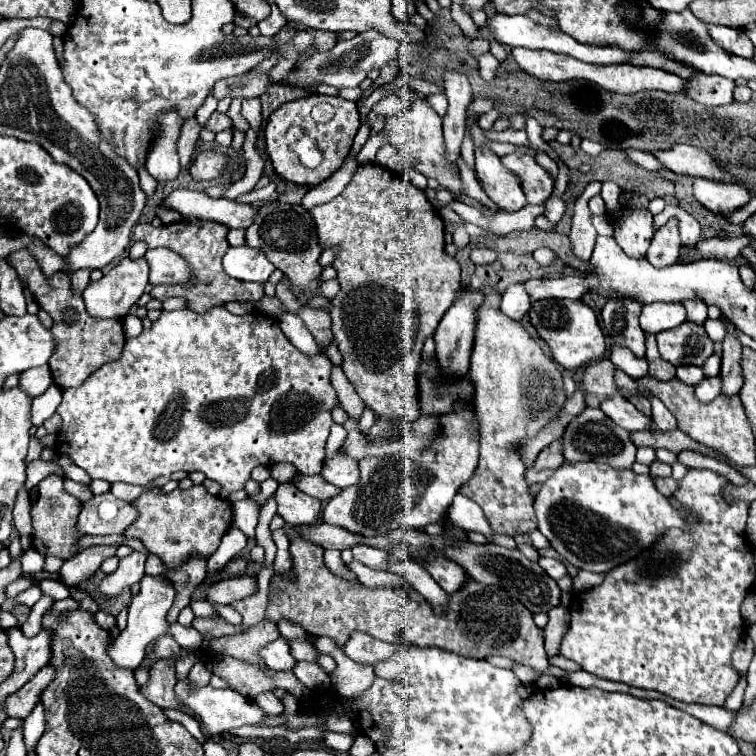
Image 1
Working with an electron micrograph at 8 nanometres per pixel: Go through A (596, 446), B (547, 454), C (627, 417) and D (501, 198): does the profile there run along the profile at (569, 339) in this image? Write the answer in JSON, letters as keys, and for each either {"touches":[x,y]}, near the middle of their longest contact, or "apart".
{"A":"apart","B":"apart","C":"apart","D":"apart"}

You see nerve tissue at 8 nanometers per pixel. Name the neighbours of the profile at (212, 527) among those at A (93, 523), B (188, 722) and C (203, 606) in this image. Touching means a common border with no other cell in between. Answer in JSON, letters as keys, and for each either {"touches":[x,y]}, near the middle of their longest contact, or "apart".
{"A":{"touches":[134,519]},"B":"apart","C":"apart"}

